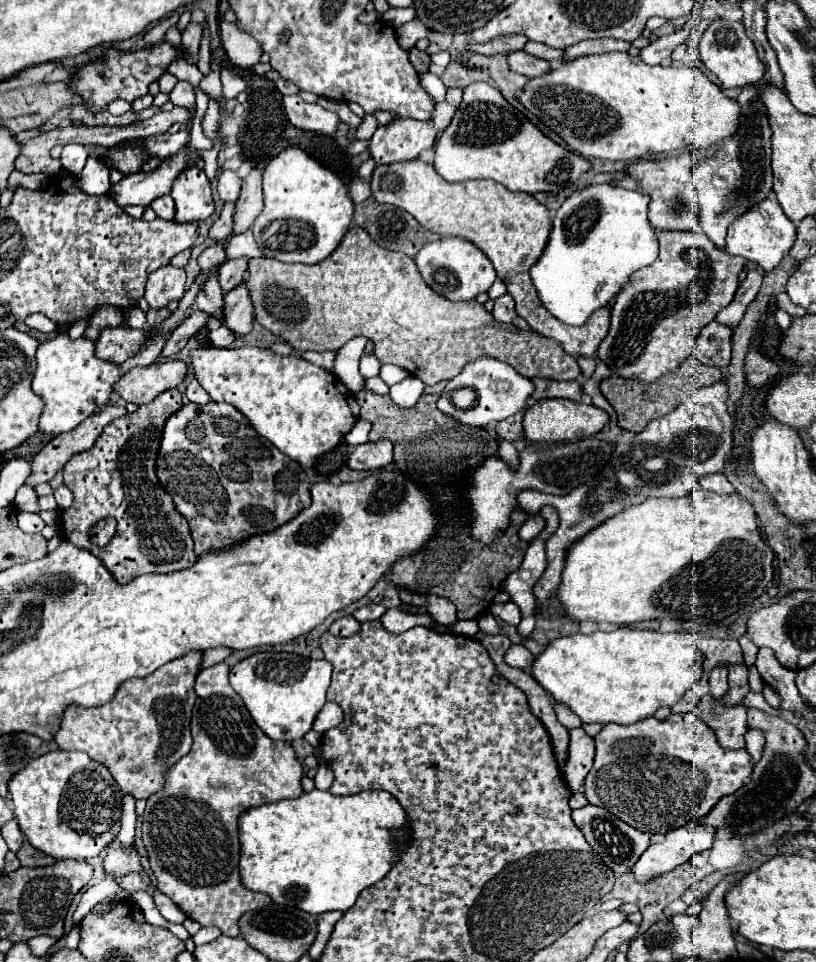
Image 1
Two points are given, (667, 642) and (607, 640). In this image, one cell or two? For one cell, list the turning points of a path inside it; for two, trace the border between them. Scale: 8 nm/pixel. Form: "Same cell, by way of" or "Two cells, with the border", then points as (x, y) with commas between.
Same cell, by way of (612, 643)

